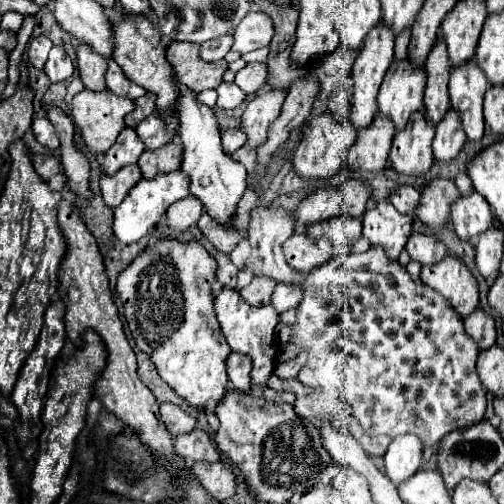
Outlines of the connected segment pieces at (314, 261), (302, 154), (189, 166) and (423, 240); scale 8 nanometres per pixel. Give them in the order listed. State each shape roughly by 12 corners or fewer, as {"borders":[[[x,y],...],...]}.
{"borders":[[[294,232],[282,244],[288,266],[310,272],[332,258],[328,238]],[[318,114],[294,152],[302,178],[330,178],[356,138],[350,122]],[[180,86],[182,172],[228,226],[248,188],[214,110]],[[412,232],[406,244],[412,260],[436,264],[448,254],[440,238]]]}

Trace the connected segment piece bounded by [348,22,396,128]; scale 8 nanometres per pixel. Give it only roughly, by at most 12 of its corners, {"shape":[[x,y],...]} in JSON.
{"shape":[[382,22],[358,52],[352,112],[356,128],[370,126],[376,96],[394,58],[394,34]]}

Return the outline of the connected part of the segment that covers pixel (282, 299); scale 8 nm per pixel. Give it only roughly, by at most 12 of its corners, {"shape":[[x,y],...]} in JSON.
{"shape":[[294,282],[276,284],[272,306],[278,314],[296,308],[302,288]]}

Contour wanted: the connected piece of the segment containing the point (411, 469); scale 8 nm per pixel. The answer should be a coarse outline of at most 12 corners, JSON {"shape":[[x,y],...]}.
{"shape":[[400,434],[384,454],[386,476],[400,484],[422,462],[422,442]]}

